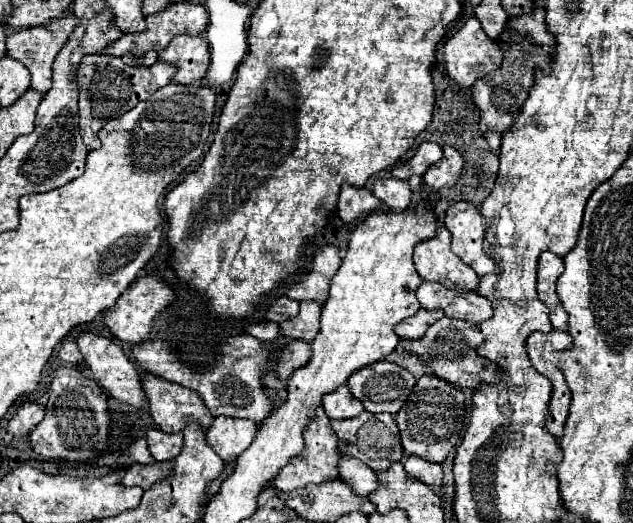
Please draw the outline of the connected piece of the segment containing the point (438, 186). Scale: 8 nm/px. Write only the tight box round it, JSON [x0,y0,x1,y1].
[423,147,463,193]

